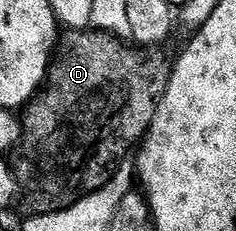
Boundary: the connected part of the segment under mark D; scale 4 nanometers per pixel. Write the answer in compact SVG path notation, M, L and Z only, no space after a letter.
M87 28L61 35L52 59L48 85L25 107L26 115L23 113L20 118L24 131L20 150L26 153L27 164L34 166L30 170L30 179L24 182L24 198L26 194L26 202L35 215L66 210L81 198L104 189L119 166L127 161L126 153L145 139L172 73L171 63L166 63L165 56L153 53L156 53L153 49L139 48L105 30Z

